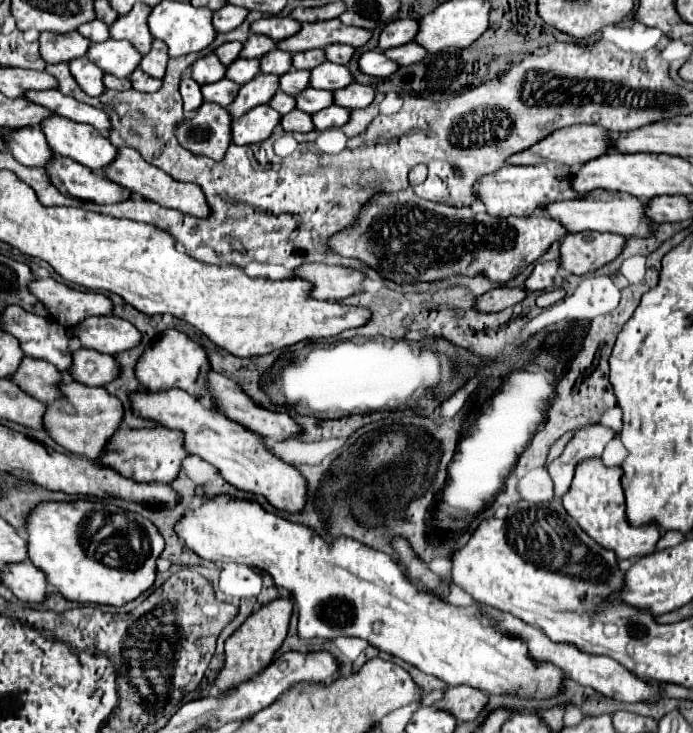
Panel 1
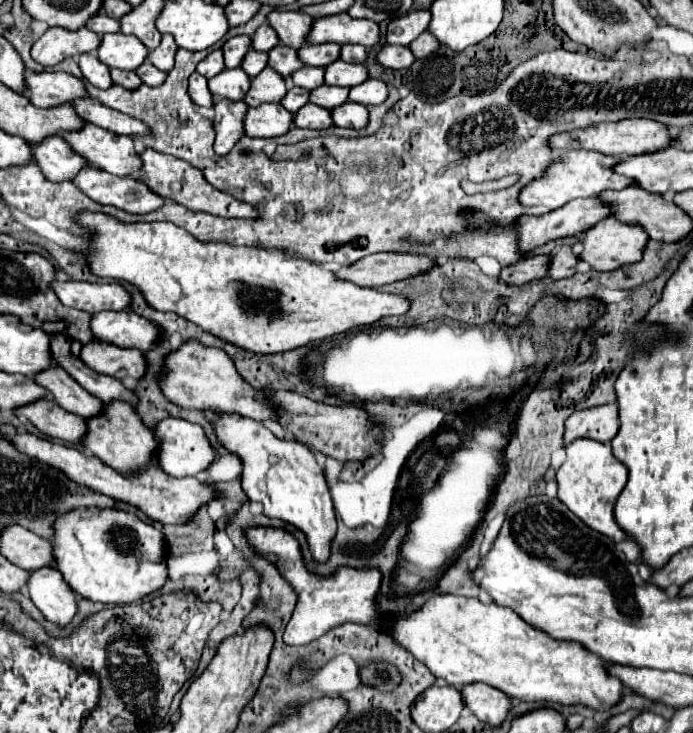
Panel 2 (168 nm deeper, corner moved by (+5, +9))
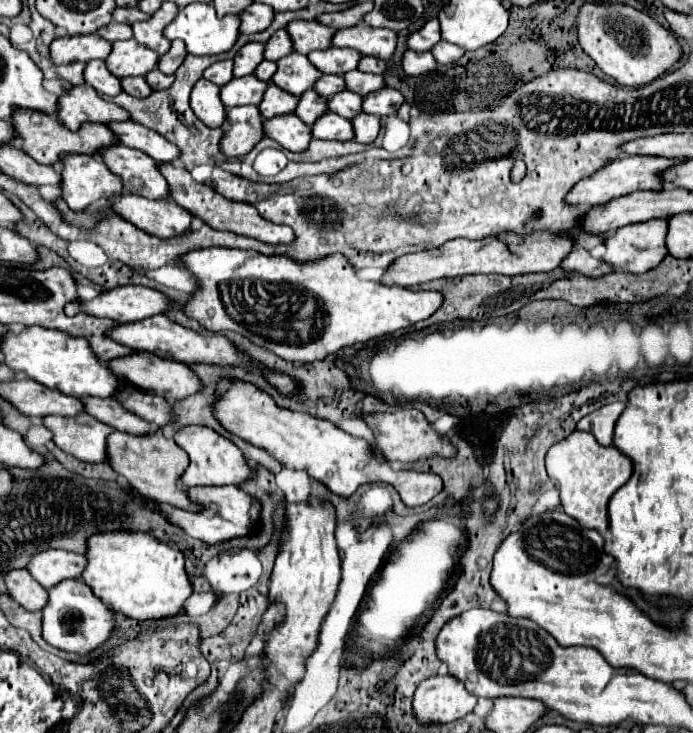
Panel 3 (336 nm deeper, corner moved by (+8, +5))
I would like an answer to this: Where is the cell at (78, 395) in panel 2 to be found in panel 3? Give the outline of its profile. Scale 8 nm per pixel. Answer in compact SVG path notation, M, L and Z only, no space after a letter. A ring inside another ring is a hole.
M86 396L86 398L82 398L82 404L86 404L86 408L84 408L86 414L90 414L96 420L112 426L114 430L128 432L128 434L134 434L134 436L150 432L150 426L148 426L146 420L126 412L120 406L120 402L114 400L114 398L92 398L92 396Z

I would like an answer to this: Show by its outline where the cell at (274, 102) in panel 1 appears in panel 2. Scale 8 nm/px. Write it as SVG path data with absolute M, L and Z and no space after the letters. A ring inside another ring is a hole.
M295 86L295 88L291 88L291 90L285 94L285 100L281 100L281 104L283 104L285 108L289 108L289 112L295 114L295 112L299 112L305 104L309 104L309 90Z

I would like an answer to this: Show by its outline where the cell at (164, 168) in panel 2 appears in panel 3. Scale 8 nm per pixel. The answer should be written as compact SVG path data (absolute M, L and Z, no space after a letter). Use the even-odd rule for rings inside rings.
M158 164L162 176L166 178L168 186L170 186L170 198L186 208L192 216L200 218L202 222L206 222L208 226L216 228L216 230L228 230L234 234L242 234L242 236L250 236L262 242L270 242L270 244L278 244L278 242L292 242L294 240L294 232L288 226L278 226L266 218L262 218L258 214L258 210L246 202L234 202L224 198L222 194L218 194L216 190L212 190L208 184L200 184L196 182L188 170L176 166L176 164Z

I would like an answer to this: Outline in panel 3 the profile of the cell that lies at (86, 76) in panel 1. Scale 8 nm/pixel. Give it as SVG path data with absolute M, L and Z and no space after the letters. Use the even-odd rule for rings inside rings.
M90 60L84 70L84 82L90 84L98 94L116 96L122 92L120 80L108 72L104 60Z

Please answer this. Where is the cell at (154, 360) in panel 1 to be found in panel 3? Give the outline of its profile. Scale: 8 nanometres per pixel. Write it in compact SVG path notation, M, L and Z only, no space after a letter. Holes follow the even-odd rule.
M218 378L212 412L214 418L228 432L244 438L246 442L258 448L268 450L270 454L276 456L276 460L284 462L288 468L308 472L312 478L324 482L334 494L350 496L362 484L386 482L398 490L406 506L420 506L432 500L442 490L442 478L438 474L394 470L382 462L382 458L374 452L374 448L370 448L368 440L350 436L328 420L320 420L310 414L280 408L270 394L266 394L252 382Z

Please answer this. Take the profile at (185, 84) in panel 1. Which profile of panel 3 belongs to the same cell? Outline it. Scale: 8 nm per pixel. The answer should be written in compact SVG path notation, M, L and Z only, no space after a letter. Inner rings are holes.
M200 78L190 94L190 106L194 114L210 128L220 128L226 120L226 108L220 100L220 88Z

